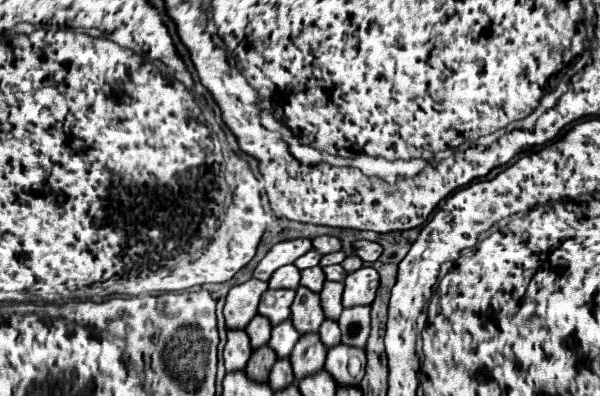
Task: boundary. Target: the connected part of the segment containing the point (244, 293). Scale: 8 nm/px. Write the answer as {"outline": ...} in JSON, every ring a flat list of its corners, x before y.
{"outline":[[255,278,229,290,223,308,227,330,243,330,251,322,251,318,257,314,257,304,265,290,267,282,259,282]]}

